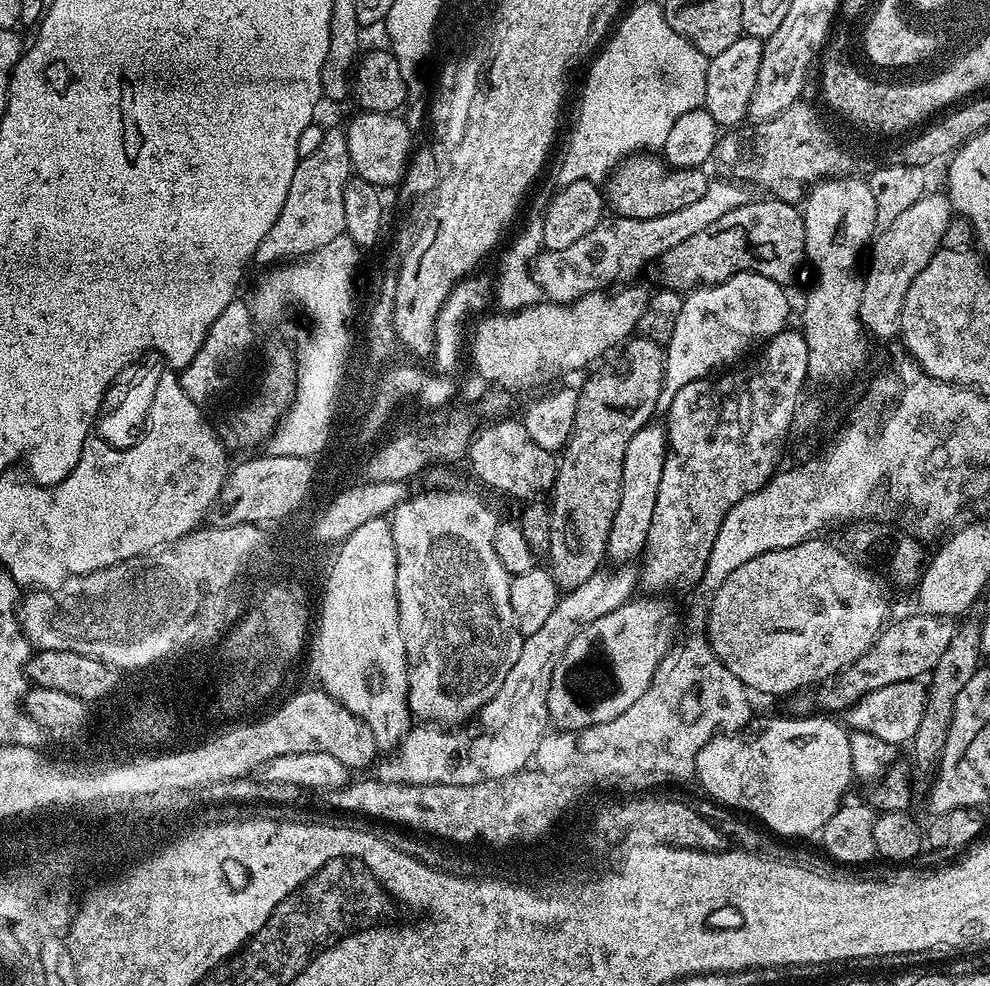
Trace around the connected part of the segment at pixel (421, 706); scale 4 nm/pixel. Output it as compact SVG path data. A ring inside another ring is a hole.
M432 488L429 492L420 492L417 496L409 495L390 513L392 537L396 547L396 594L398 596L398 618L402 626L402 642L406 642L406 662L408 663L408 710L417 721L437 726L460 726L471 721L494 694L498 694L498 686L506 682L506 674L510 674L514 662L518 662L518 654L522 654L524 637L520 635L514 622L514 610L510 610L510 582L506 566L494 554L494 530L498 517L488 509L488 504L480 496L467 492L464 488Z

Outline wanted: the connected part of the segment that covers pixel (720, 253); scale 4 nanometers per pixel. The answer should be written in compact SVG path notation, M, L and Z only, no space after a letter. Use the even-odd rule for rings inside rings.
M756 198L730 210L704 230L663 252L658 260L663 287L684 294L701 286L721 284L740 272L757 272L781 286L794 283L800 263L803 265L806 260L803 211L796 204L775 198L764 199Z

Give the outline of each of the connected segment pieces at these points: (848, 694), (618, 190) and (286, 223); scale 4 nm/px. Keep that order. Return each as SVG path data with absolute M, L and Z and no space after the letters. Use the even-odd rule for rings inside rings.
M915 615L904 616L896 621L893 619L883 628L862 658L843 668L836 676L815 685L816 704L825 708L820 710L828 714L840 714L851 704L857 704L868 692L882 690L882 686L894 686L894 682L927 677L938 658L942 658L946 646L950 646L950 638L954 638L957 625L942 616Z
M633 154L624 157L607 173L602 184L602 193L607 207L617 217L626 219L650 219L681 210L700 200L709 184L709 177L700 168L678 168L673 170L659 155Z
M329 127L318 150L309 156L301 156L296 164L294 178L290 178L290 191L286 193L286 203L282 205L282 214L278 214L278 222L270 226L266 238L258 242L255 263L273 266L293 258L305 258L320 246L325 246L326 242L344 234L342 194L346 190L346 182L353 175L350 150L346 146L346 131L343 127Z

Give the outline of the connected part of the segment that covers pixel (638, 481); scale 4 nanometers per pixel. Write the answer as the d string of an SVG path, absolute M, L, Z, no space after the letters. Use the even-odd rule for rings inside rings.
M649 422L641 426L626 446L626 459L622 461L622 498L618 498L618 510L614 510L614 522L608 535L609 561L630 562L639 557L650 534L650 522L654 518L654 502L658 502L658 482L662 482L662 466L668 453L668 433L663 423Z

